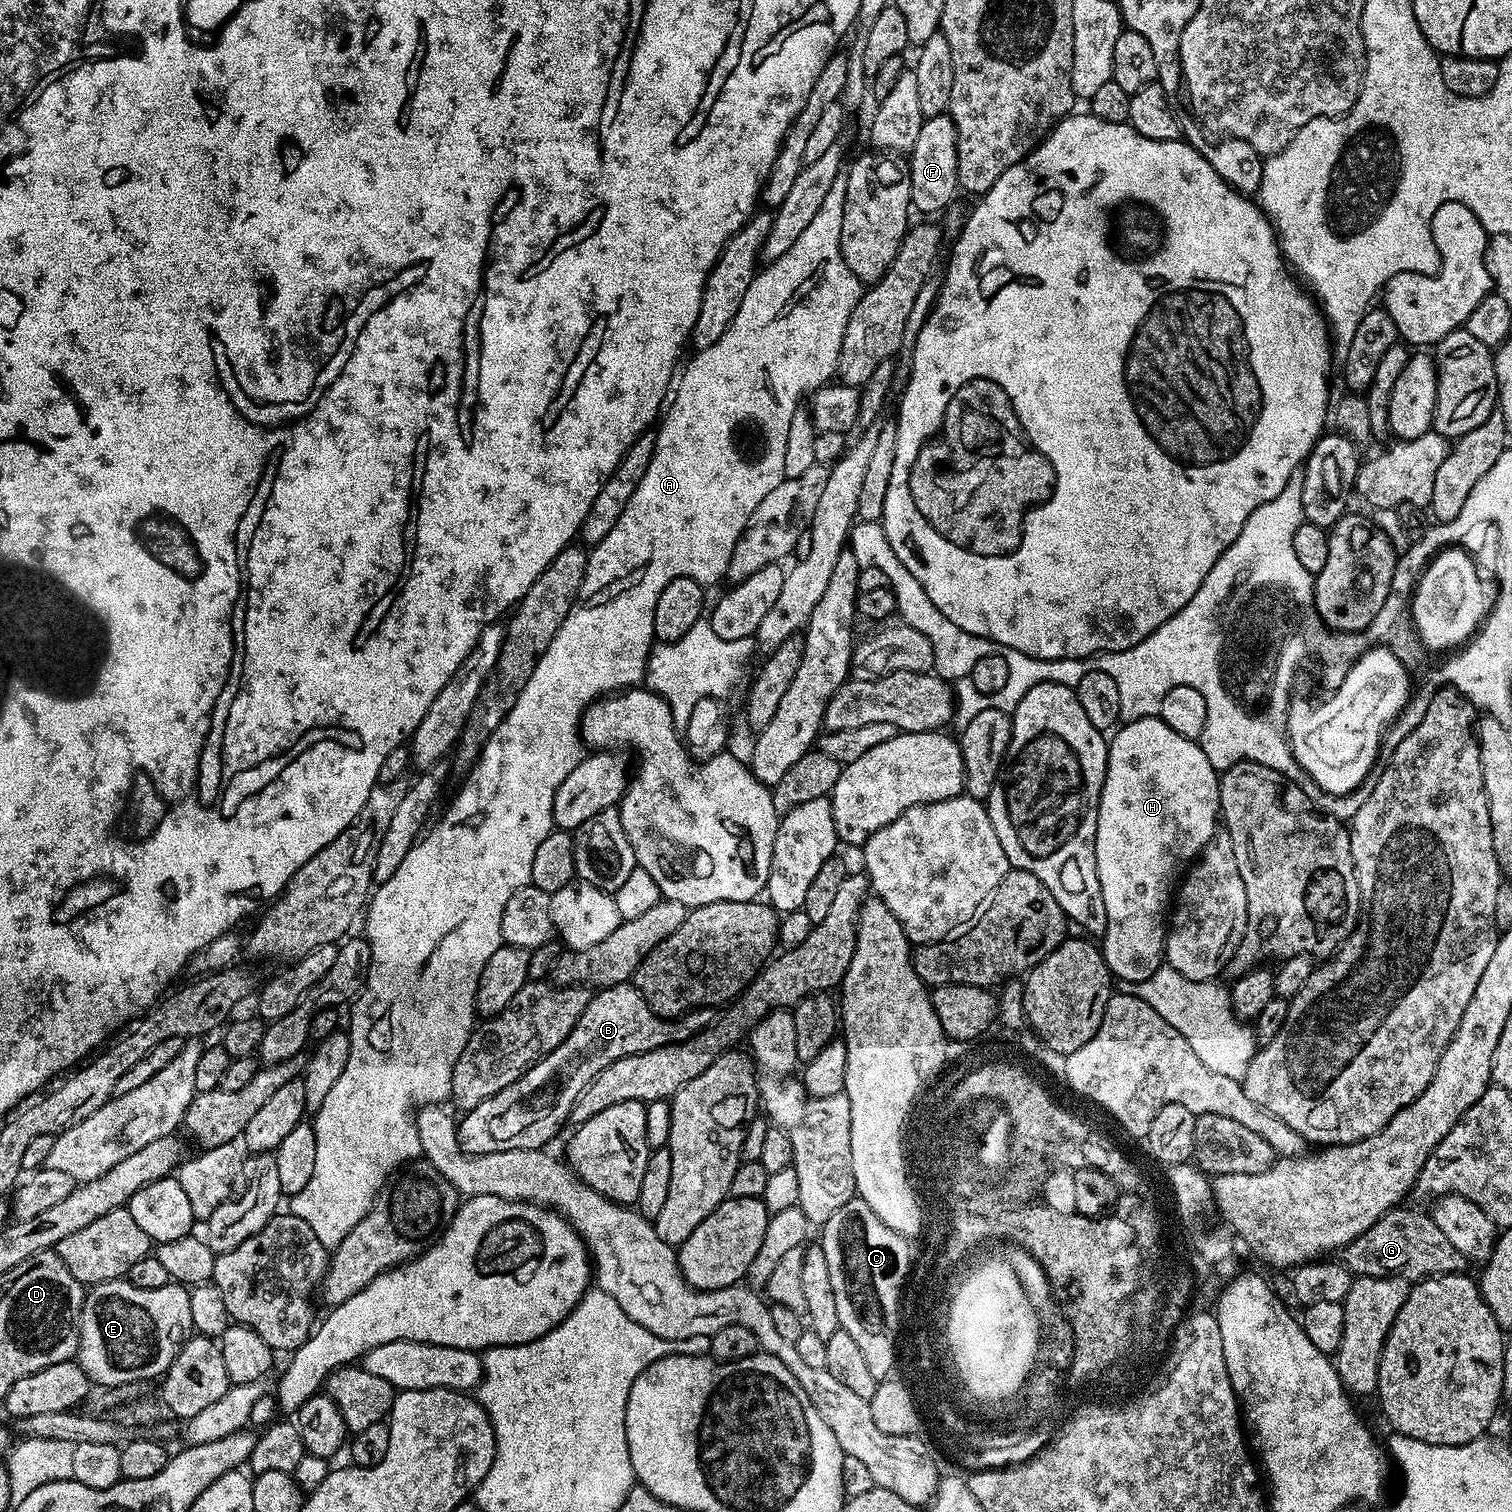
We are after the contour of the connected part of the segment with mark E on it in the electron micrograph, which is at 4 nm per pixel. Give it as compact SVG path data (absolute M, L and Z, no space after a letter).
M127 1278L91 1285L85 1291L84 1305L80 1311L78 1321L80 1345L74 1359L82 1366L82 1370L92 1380L93 1385L101 1389L117 1388L127 1384L139 1385L140 1380L155 1381L163 1377L182 1345L194 1332L190 1322L188 1294L189 1289L185 1285L175 1282L158 1286L158 1290L142 1290L130 1283Z

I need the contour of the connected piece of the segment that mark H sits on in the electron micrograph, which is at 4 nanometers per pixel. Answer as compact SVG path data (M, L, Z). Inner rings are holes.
M1147 716L1121 723L1111 733L1108 740L1108 769L1100 795L1098 806L1098 830L1096 831L1096 878L1102 886L1102 902L1106 902L1106 930L1102 937L1102 951L1108 970L1117 981L1127 980L1130 986L1141 984L1154 970L1162 966L1162 953L1166 939L1166 917L1170 912L1170 905L1174 900L1174 889L1178 881L1185 875L1186 869L1199 857L1200 853L1212 843L1217 835L1220 815L1220 777L1217 769L1211 765L1199 743L1190 738L1182 738L1162 722L1159 716Z

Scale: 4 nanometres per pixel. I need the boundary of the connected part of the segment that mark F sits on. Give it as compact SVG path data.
M945 114L927 117L922 130L918 130L918 138L914 141L911 152L907 153L906 159L910 170L912 208L920 212L943 213L960 188L956 157L956 127L951 116Z

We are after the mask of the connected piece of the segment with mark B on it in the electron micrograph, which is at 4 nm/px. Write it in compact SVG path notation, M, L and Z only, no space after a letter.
M632 982L599 989L589 999L586 1010L582 1010L582 1018L578 1018L574 1030L566 1034L558 1047L530 1065L506 1090L498 1090L486 1102L467 1109L461 1120L459 1117L455 1130L462 1150L470 1154L494 1154L498 1150L548 1146L564 1120L566 1124L571 1117L578 1094L590 1086L598 1070L606 1070L618 1058L642 1054L692 1036L705 1027L703 1014L691 1010L673 1022L656 1014Z

